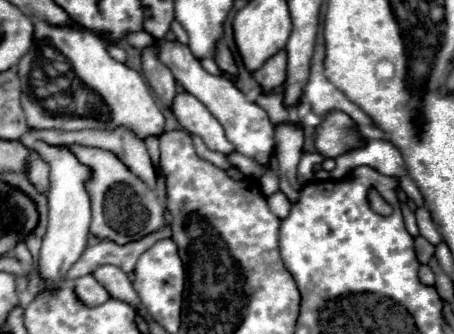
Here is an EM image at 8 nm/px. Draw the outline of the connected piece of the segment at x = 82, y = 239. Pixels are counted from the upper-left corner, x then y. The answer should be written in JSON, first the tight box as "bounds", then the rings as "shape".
{"bounds":[22,138,92,288],"shape":[[[25,138],[22,143],[26,148],[34,150],[40,154],[40,158],[50,166],[50,190],[48,190],[48,232],[42,242],[40,250],[40,274],[44,280],[52,282],[54,288],[64,284],[64,272],[82,256],[86,242],[88,242],[88,228],[92,220],[92,210],[90,210],[90,194],[86,190],[86,182],[90,180],[92,172],[86,164],[82,164],[76,154],[72,152],[70,144],[46,144],[43,141],[27,143]]]}

